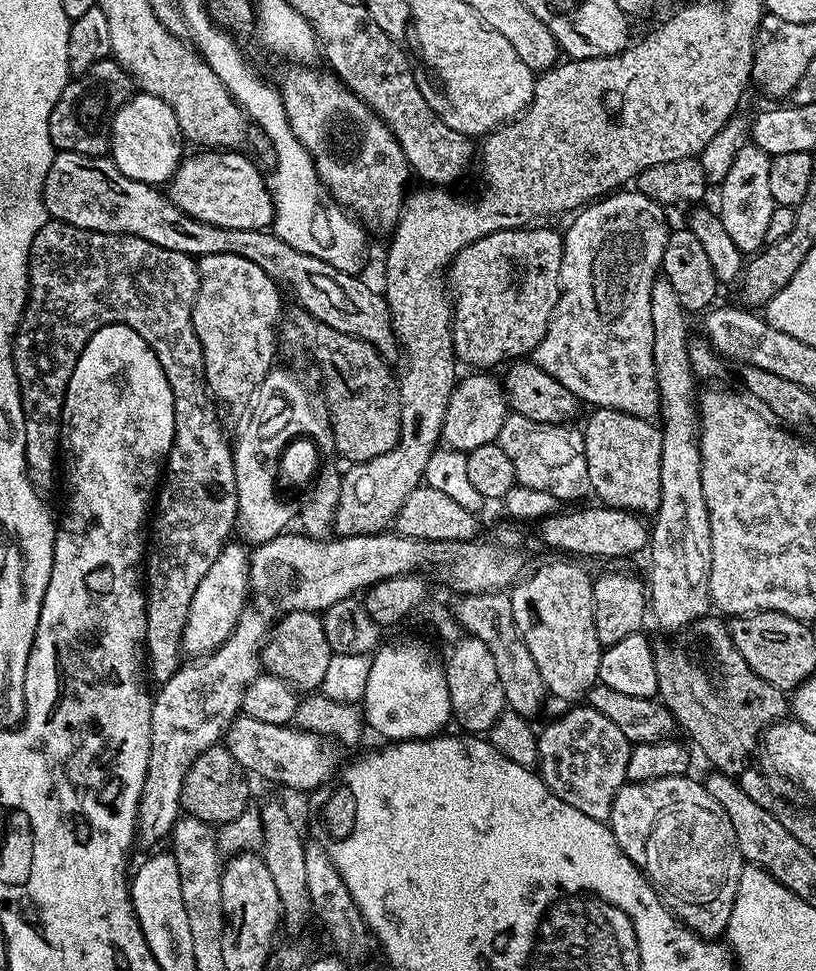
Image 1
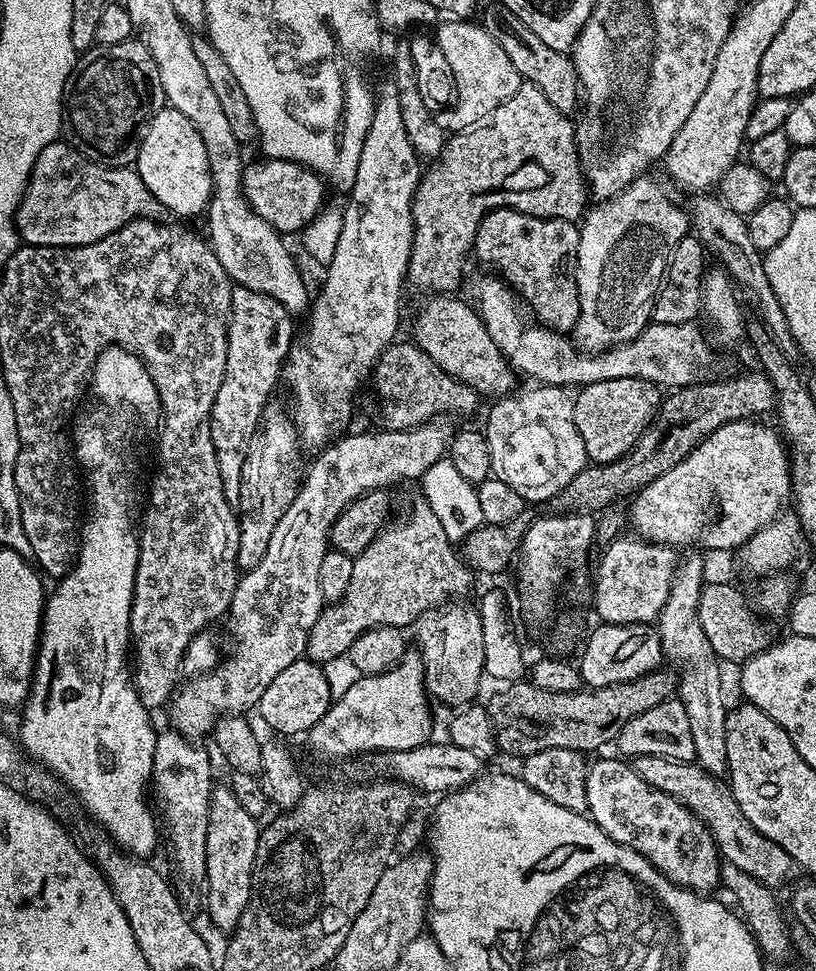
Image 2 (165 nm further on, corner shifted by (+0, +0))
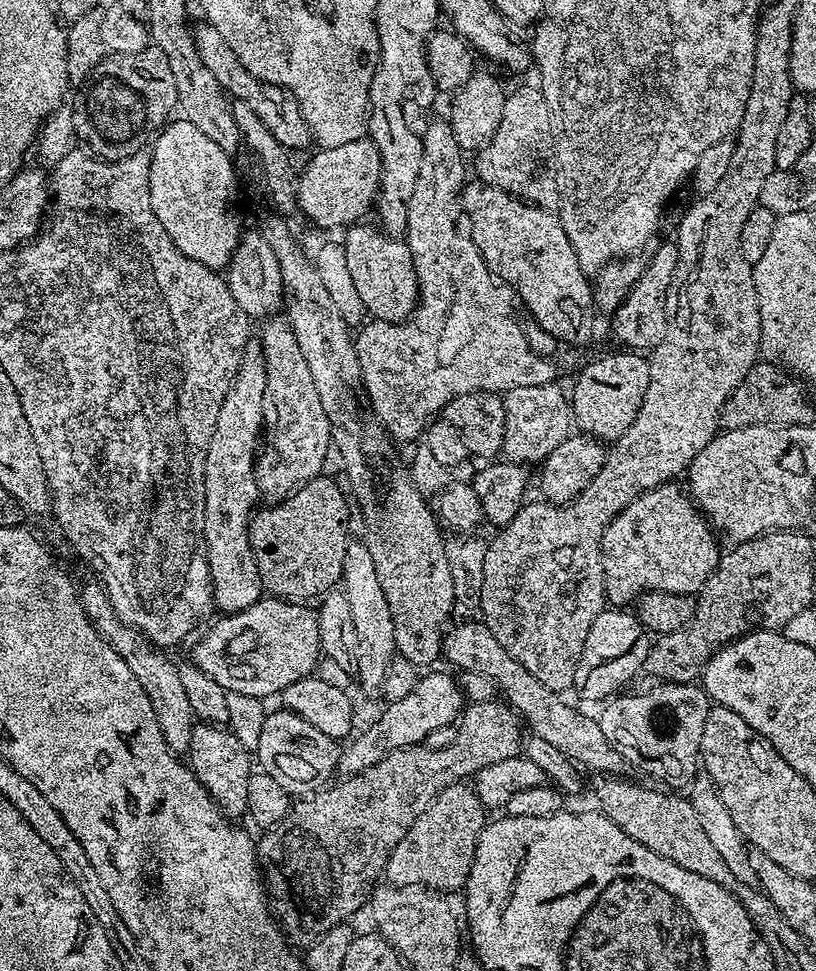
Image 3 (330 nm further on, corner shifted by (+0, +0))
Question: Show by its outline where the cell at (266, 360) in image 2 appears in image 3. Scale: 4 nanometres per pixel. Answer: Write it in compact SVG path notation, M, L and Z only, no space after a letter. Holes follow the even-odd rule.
M252 338L244 347L240 356L234 378L230 382L230 390L222 402L222 410L218 410L218 420L212 430L204 459L204 549L206 562L210 570L212 583L212 602L221 613L233 613L250 606L262 596L262 585L258 566L254 558L254 550L250 546L248 521L257 507L256 491L256 457L258 445L262 440L264 426L264 395L266 394L266 361L264 348L259 339Z

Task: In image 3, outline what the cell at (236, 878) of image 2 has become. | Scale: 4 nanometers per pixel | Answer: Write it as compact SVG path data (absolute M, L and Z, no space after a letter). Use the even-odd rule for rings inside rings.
M193 723L186 763L225 816L236 818L235 816L243 817L247 813L246 785L250 782L250 774L254 770L254 760L250 751L238 742L238 738L228 726Z

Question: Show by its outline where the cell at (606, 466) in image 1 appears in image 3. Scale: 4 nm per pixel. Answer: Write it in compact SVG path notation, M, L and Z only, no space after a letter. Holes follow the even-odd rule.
M636 350L604 352L596 356L576 376L576 385L570 388L570 415L581 433L595 436L601 442L618 439L638 418L638 406L650 382L648 356Z

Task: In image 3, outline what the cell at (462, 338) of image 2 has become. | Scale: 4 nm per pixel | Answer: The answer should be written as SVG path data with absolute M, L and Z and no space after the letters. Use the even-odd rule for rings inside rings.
M357 222L343 233L346 264L358 295L362 298L365 313L373 320L395 324L411 316L420 298L414 258L410 258L407 243L399 235L389 234L375 223L368 223Z

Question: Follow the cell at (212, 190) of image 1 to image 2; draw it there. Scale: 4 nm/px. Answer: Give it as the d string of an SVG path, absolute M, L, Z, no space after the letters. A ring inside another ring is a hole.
M259 158L244 166L244 197L246 202L278 233L303 233L304 227L325 207L326 185L315 172L289 160Z

